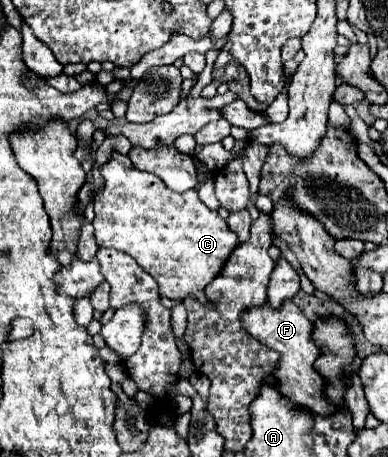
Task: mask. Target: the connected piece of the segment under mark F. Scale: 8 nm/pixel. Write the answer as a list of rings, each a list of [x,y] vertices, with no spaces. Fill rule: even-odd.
[[[286,300],[278,308],[270,308],[270,304],[262,304],[262,308],[250,308],[250,312],[242,316],[242,320],[246,320],[246,330],[254,338],[262,340],[262,344],[266,344],[268,348],[280,354],[278,372],[274,372],[274,376],[282,388],[282,394],[300,408],[306,408],[310,412],[324,414],[324,416],[332,414],[334,406],[322,396],[324,380],[312,366],[314,360],[318,358],[318,348],[310,338],[312,322],[304,316],[304,312],[292,300]]]

